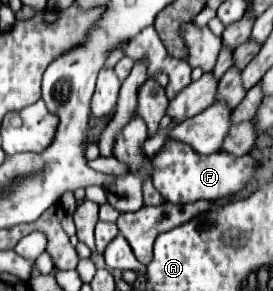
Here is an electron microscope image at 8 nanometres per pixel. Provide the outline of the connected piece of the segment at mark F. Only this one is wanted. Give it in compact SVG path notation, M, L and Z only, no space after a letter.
M169 142L155 158L153 158L153 166L155 166L155 172L153 172L153 186L167 198L167 202L195 202L199 198L203 200L217 200L217 198L223 198L227 194L233 194L237 192L239 188L245 186L245 182L253 176L253 170L255 170L255 160L249 158L249 156L231 156L231 154L209 154L209 156L199 156L195 154L189 146L185 144L179 144L179 142Z

